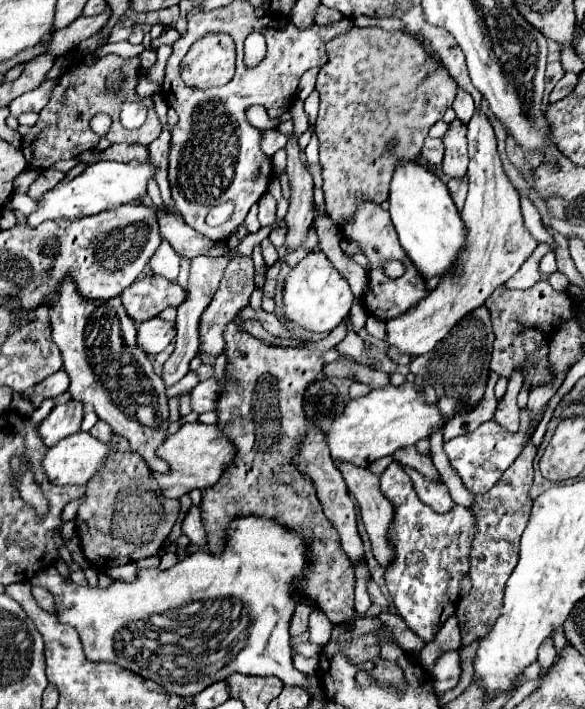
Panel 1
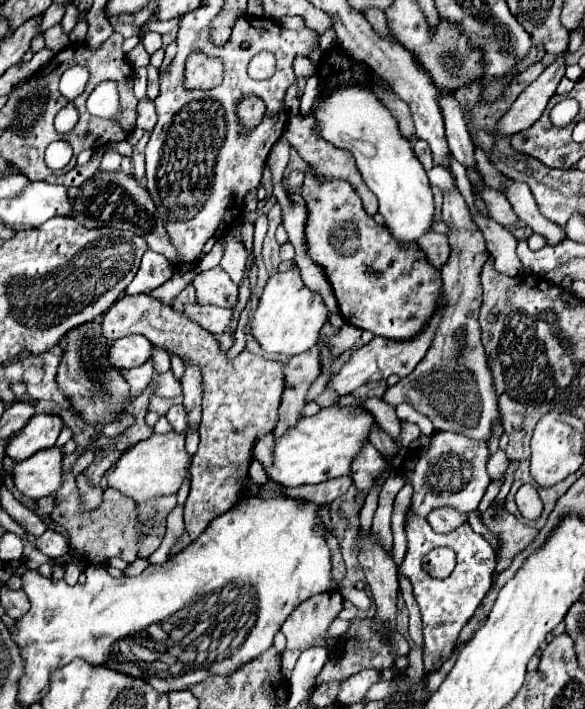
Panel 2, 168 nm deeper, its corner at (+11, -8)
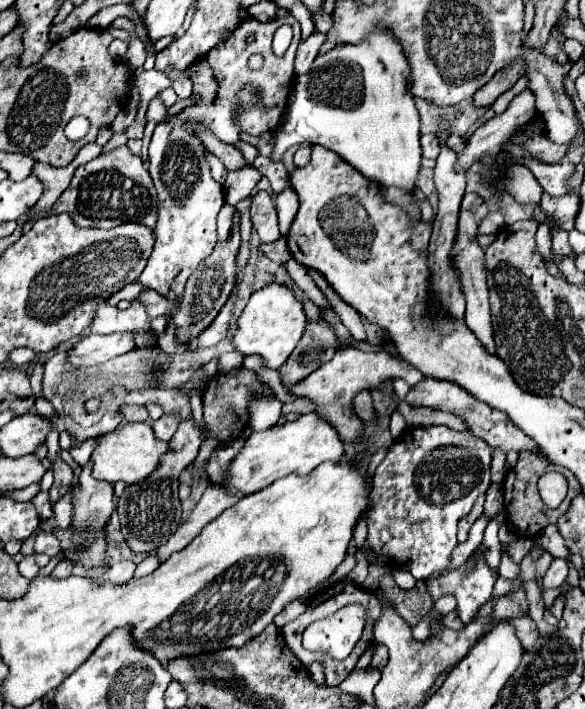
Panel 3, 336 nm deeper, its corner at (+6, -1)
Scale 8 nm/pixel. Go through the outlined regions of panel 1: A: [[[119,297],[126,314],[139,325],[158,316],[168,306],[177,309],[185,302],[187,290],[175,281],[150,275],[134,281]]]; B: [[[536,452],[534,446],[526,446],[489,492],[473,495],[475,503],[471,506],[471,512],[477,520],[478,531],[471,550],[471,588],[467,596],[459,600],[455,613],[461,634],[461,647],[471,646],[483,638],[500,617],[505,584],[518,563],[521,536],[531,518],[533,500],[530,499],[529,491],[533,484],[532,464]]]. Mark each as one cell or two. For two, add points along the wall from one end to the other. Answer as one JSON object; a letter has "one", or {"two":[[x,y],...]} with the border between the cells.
{"A":"one","B":"one"}

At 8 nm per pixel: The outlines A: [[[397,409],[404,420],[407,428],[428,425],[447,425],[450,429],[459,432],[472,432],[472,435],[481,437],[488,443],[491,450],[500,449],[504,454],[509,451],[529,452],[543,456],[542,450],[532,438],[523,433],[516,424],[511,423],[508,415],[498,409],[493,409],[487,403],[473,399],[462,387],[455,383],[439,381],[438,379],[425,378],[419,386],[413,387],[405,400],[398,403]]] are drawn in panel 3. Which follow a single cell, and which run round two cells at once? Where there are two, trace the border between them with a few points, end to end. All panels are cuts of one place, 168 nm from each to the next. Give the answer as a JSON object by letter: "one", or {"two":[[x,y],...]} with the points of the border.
{"A":{"two":[[404,401],[413,407],[428,406],[457,414],[468,426],[469,431]]}}

